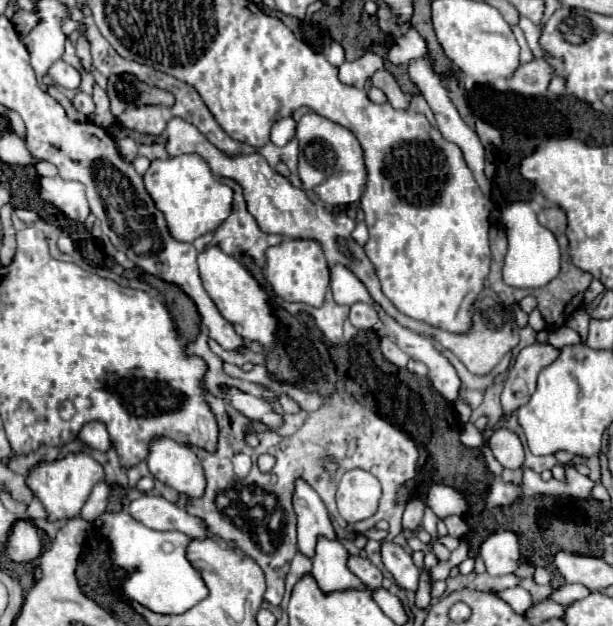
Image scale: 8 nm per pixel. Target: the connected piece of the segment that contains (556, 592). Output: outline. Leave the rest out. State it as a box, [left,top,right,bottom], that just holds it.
[550,583,590,607]

